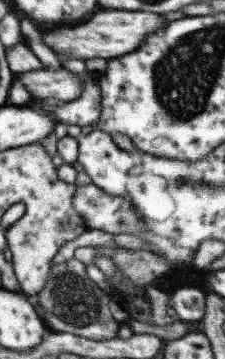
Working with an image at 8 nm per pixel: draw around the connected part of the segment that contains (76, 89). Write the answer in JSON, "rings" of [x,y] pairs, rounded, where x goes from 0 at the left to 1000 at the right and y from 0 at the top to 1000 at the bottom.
{"rings":[[[142,195],[116,206],[89,206],[80,223],[116,245],[133,270],[240,273],[258,284],[311,284],[351,273],[364,256],[360,228],[347,212],[293,201],[293,195]]]}

